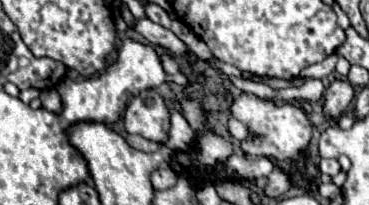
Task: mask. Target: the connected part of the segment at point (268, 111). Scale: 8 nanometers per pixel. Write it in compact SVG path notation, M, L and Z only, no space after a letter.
M241 92L231 102L231 114L239 122L243 122L247 126L247 130L253 134L251 140L241 142L241 148L243 148L243 152L247 156L267 156L267 158L277 160L277 162L303 160L305 176L317 178L319 170L311 162L311 154L309 154L309 142L311 142L311 136L313 136L313 126L311 126L309 118L305 116L305 112L299 106L293 106L293 104L277 106L271 100L263 100L259 96L255 96L255 94Z

